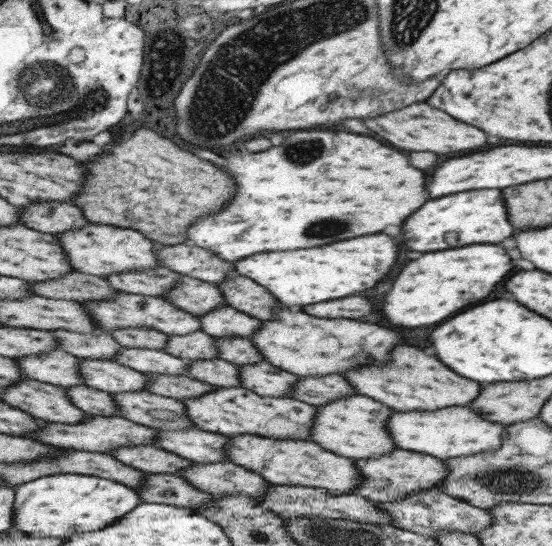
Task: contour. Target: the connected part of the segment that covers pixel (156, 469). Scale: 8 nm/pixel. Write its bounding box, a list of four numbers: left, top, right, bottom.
[109,445,191,473]

